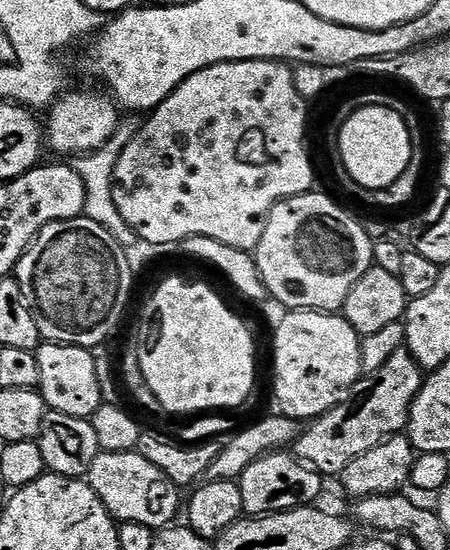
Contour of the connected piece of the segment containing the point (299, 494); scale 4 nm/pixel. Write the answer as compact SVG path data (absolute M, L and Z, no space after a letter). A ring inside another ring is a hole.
M277 451L267 453L264 457L260 457L257 461L250 463L242 471L238 484L242 491L242 507L245 514L249 517L265 517L282 511L300 509L303 505L315 506L319 502L316 500L319 499L320 492L324 489L324 481L325 478L317 473L311 465L305 465L303 461L298 460L295 452Z

